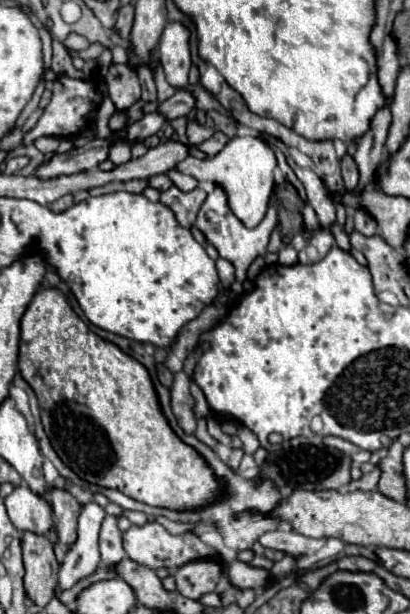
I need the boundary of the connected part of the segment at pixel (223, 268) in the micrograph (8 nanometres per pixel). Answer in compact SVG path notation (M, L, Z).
M219 257L216 260L216 268L217 268L220 284L222 285L222 287L229 290L230 285L233 283L235 279L234 276L235 269L233 265L229 263L229 261L227 261L226 259Z

